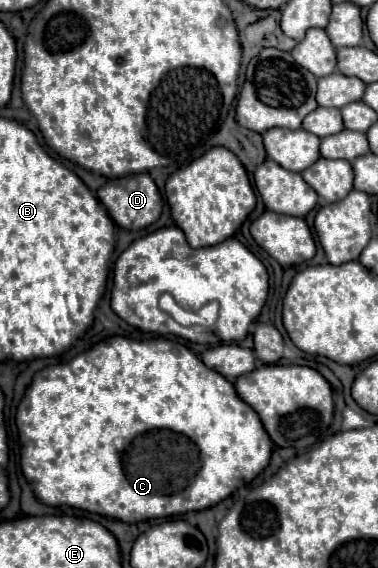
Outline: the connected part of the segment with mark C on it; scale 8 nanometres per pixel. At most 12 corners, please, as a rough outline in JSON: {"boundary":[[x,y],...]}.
{"boundary":[[110,337],[18,403],[40,503],[124,523],[268,465],[234,385]]}

